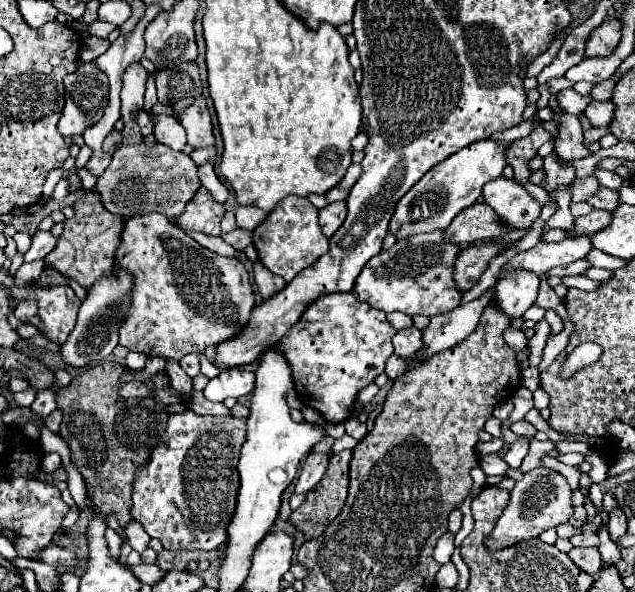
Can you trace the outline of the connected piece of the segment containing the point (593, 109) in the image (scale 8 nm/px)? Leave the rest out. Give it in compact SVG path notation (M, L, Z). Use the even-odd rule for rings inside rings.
M591 101L585 109L585 115L589 117L593 127L607 127L613 119L613 103L608 101Z

